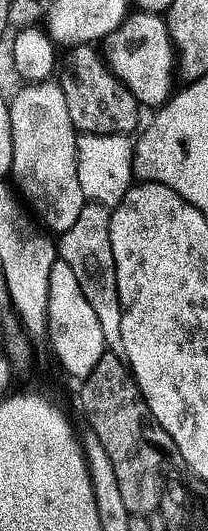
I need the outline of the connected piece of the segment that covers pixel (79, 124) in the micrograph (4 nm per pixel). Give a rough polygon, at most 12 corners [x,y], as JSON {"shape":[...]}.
{"shape":[[97,46],[73,48],[60,86],[75,132],[137,132],[138,98]]}

